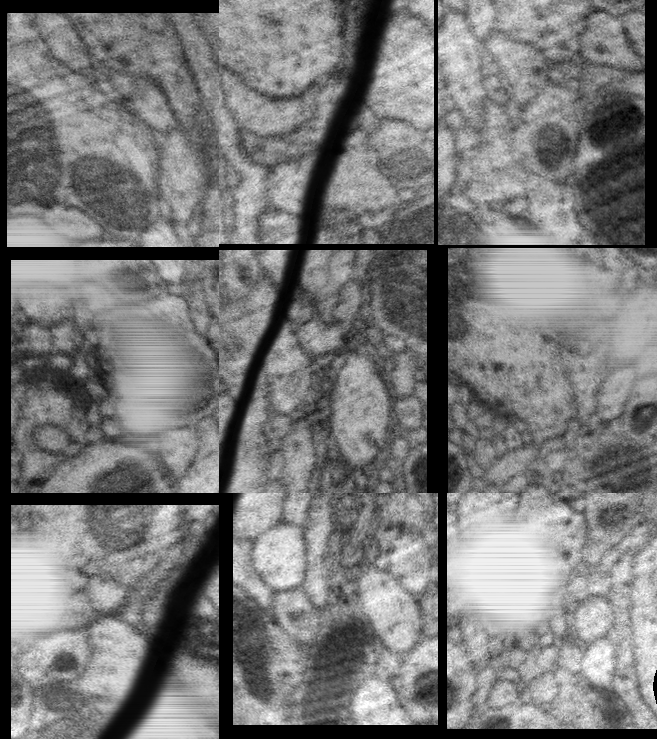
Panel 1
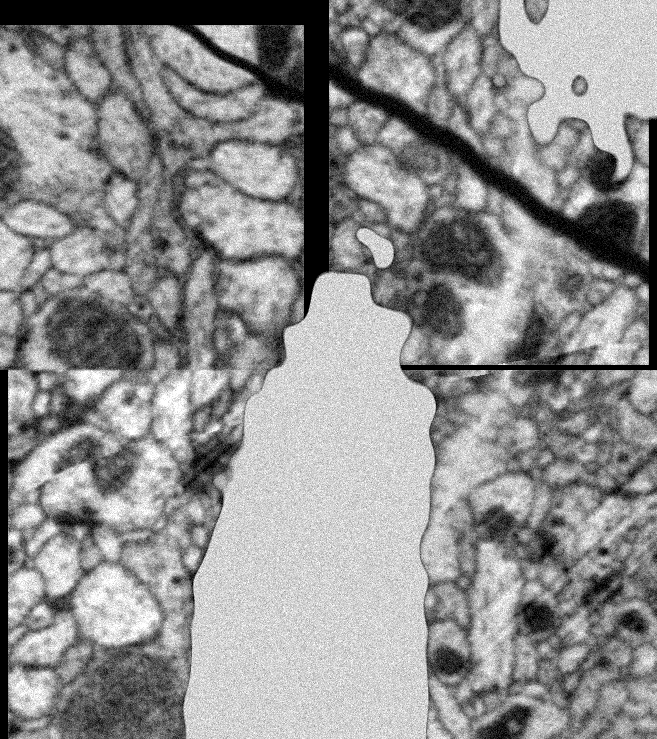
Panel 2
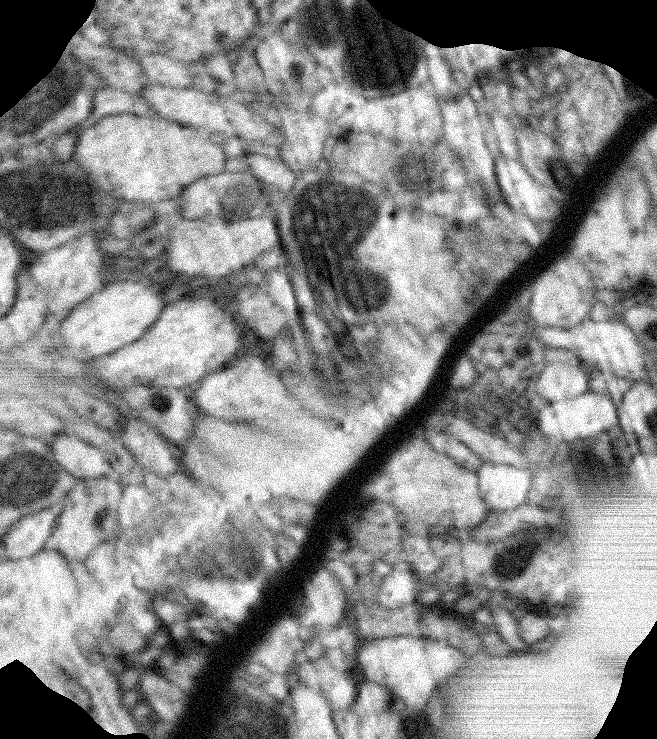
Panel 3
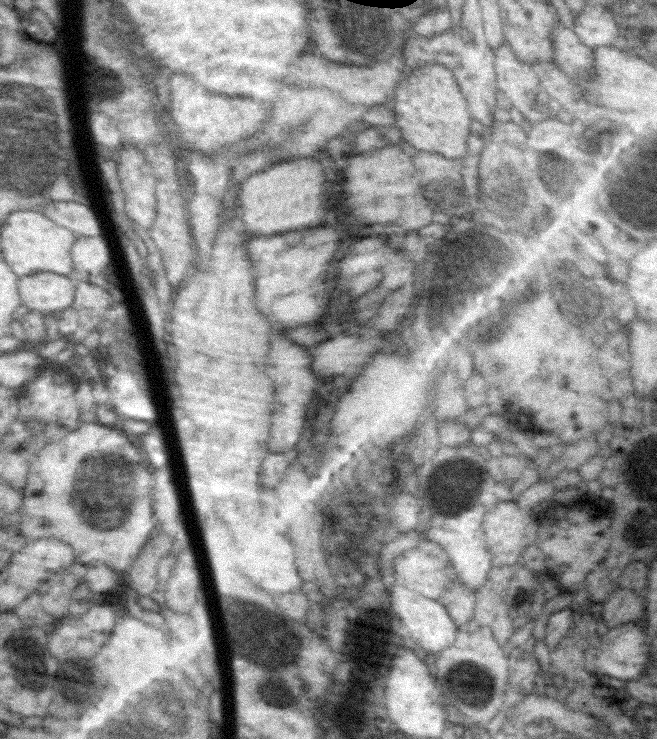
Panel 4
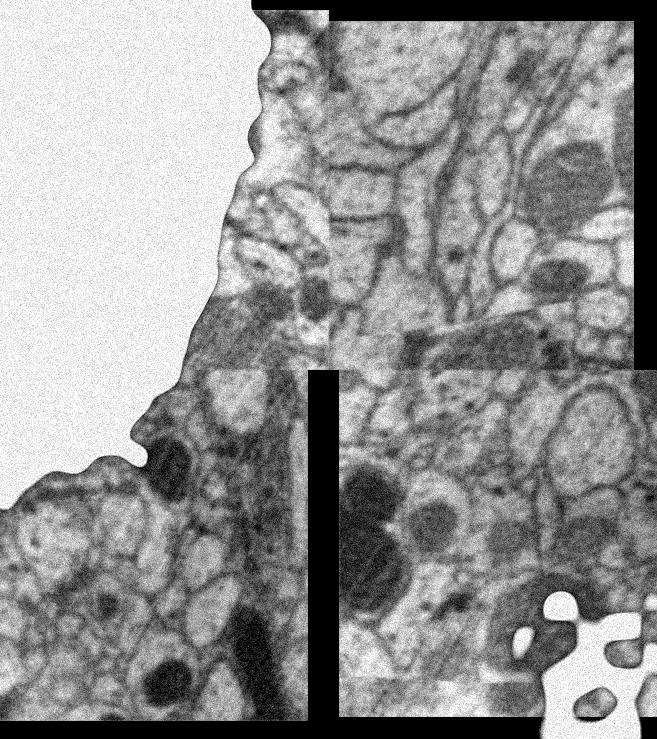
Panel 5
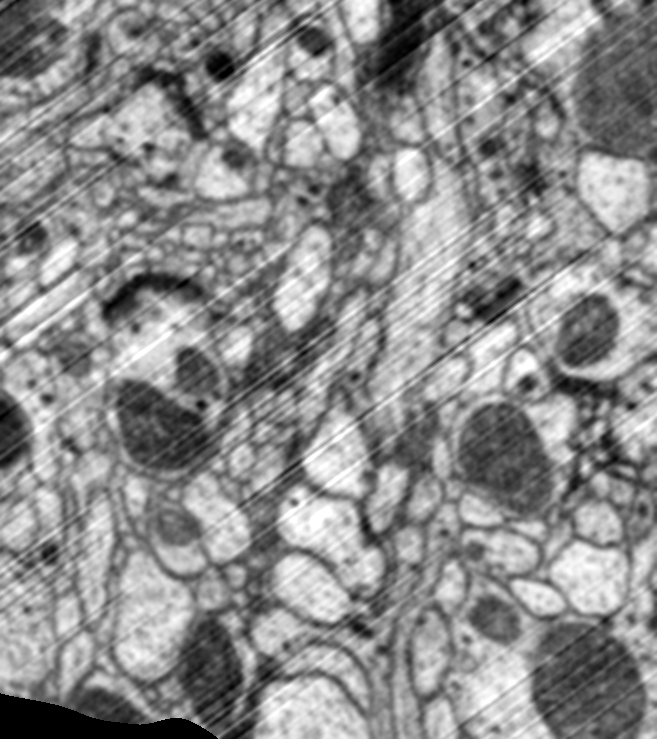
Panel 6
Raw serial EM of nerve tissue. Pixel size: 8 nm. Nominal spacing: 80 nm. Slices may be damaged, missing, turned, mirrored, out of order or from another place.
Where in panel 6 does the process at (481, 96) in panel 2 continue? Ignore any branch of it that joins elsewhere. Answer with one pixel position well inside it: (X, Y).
(67, 614)

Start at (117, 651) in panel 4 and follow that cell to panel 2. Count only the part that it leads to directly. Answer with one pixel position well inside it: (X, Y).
(114, 610)

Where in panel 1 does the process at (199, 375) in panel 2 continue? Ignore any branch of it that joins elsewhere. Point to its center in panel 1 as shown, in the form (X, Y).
(219, 424)

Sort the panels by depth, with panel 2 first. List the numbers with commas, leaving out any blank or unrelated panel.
2, 6, 3, 1, 5, 4

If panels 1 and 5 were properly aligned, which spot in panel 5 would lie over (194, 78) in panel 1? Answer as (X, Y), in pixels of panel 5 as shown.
(486, 69)

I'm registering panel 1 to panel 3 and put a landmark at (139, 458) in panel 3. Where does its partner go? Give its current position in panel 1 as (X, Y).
(206, 297)

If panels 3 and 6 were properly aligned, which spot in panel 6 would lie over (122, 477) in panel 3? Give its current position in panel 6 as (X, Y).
(456, 529)

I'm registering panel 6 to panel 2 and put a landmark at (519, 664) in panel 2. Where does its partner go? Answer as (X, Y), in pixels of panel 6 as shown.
(249, 21)

